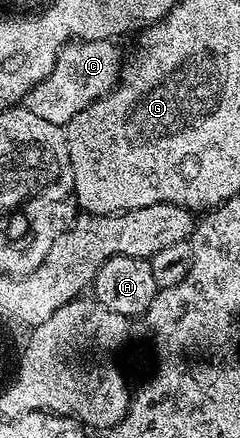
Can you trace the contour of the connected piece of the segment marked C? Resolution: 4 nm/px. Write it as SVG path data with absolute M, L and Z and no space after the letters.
M113 40L108 41L72 41L64 46L54 60L52 71L40 83L36 83L26 92L24 108L32 111L39 119L48 119L48 123L56 123L63 127L70 124L71 119L81 109L86 109L94 101L109 93L120 80L120 74L124 64L123 54L118 54L118 49Z

